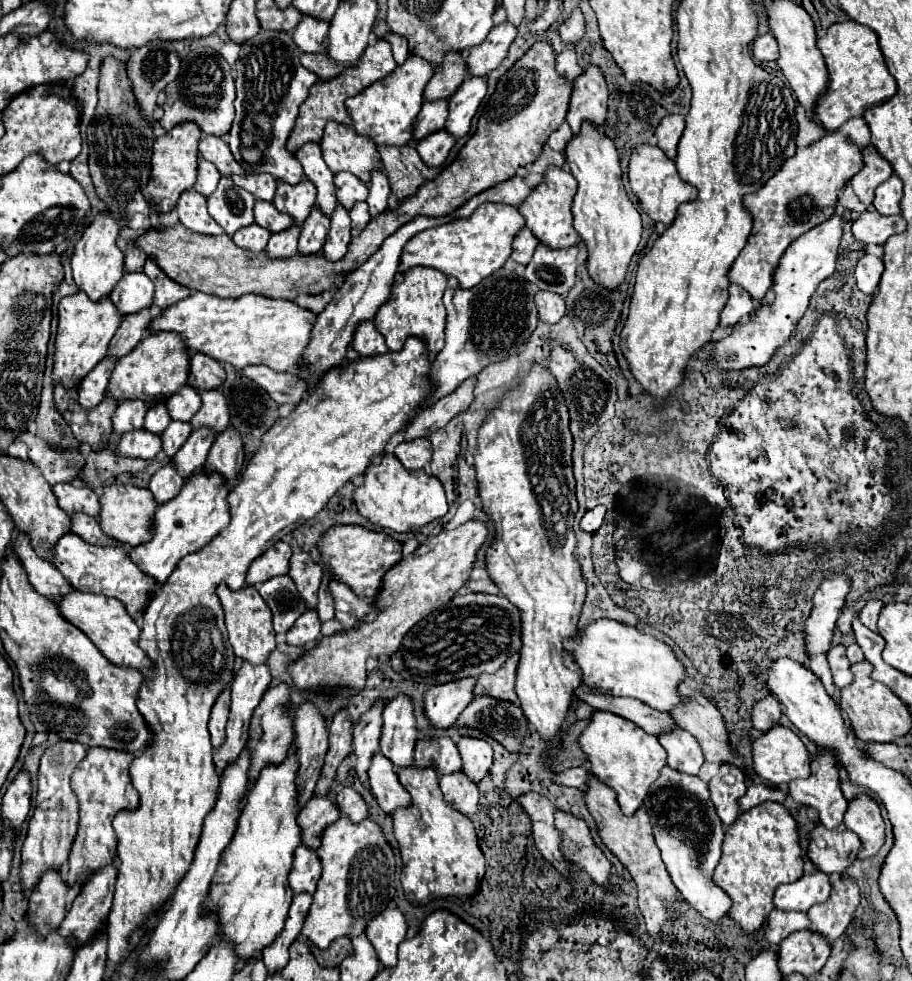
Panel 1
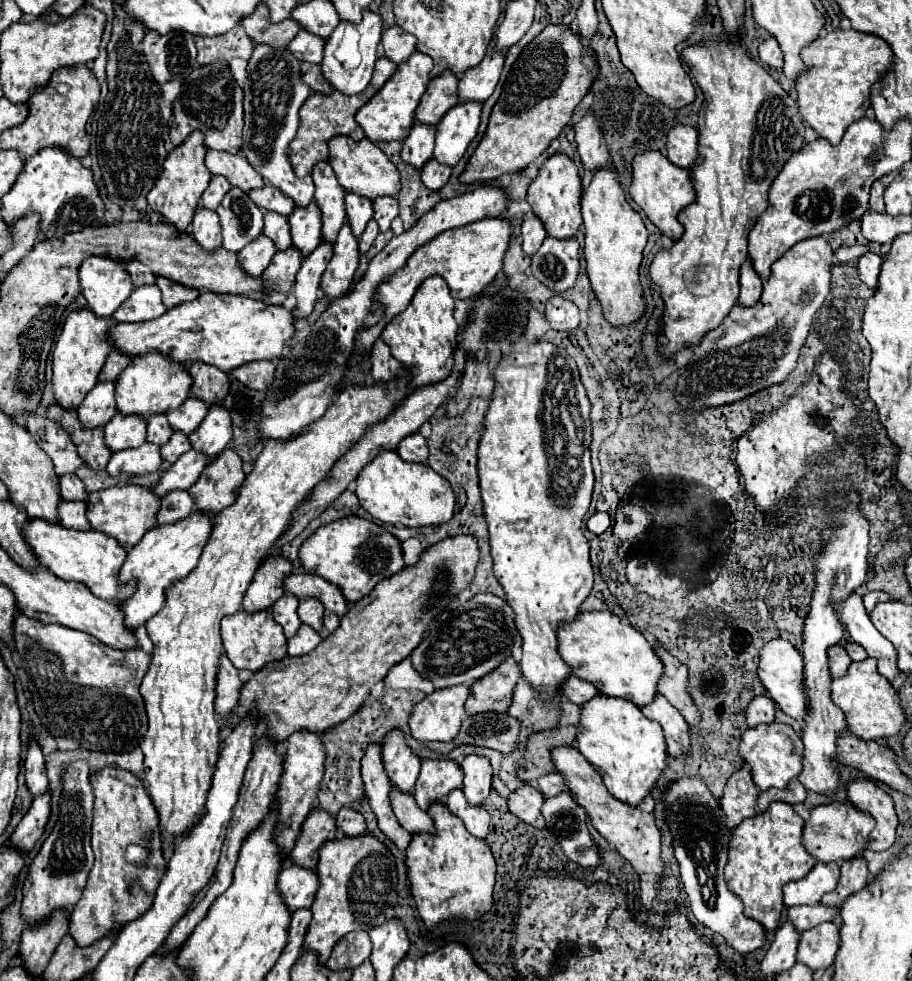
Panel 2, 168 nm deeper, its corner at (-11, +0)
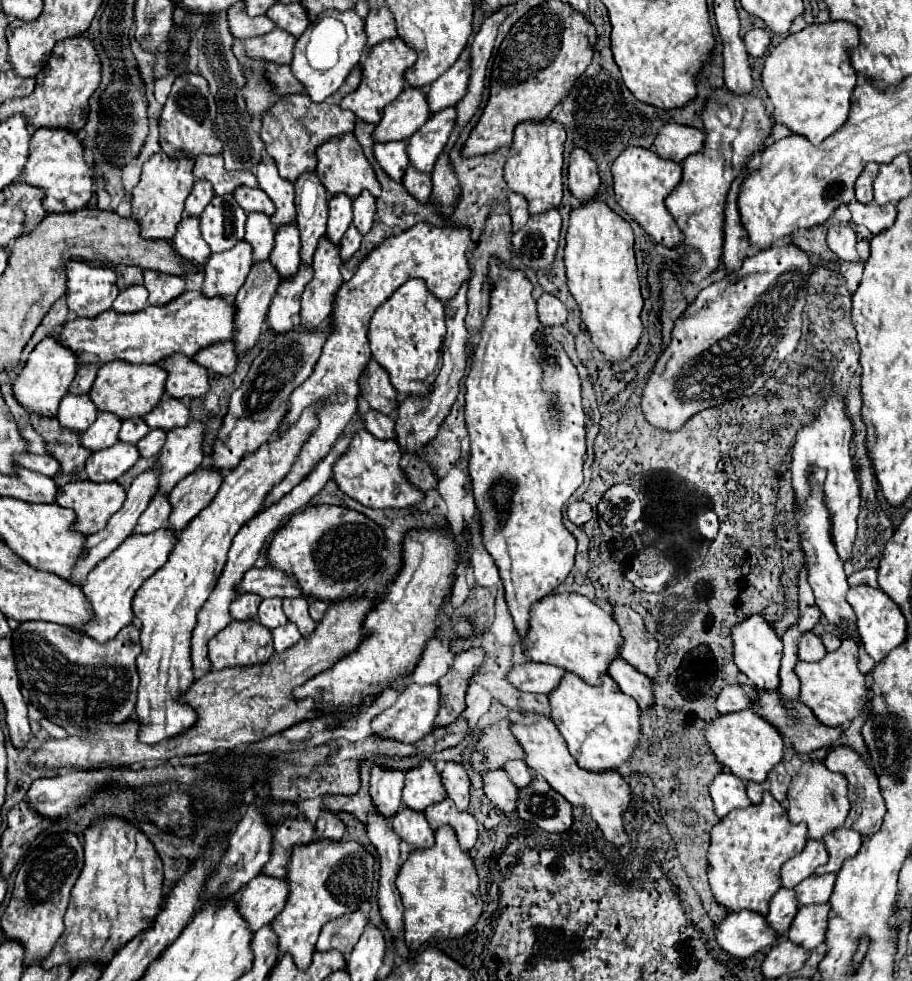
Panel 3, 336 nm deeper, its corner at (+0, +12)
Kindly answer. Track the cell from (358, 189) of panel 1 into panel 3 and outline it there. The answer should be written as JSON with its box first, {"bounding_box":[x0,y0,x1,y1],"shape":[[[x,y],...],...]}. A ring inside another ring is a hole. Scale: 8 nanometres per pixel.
{"bounding_box":[326,194,352,242],"shape":[[[336,194],[334,198],[330,198],[328,206],[330,206],[330,218],[326,236],[332,238],[332,242],[340,242],[340,238],[352,224],[352,198],[348,194]]]}

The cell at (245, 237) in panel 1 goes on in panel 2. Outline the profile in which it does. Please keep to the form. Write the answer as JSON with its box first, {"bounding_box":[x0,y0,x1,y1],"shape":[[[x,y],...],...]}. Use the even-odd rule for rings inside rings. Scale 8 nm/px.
{"bounding_box":[237,234,275,278],"shape":[[[261,234],[259,238],[255,238],[255,242],[245,246],[237,254],[237,260],[239,260],[239,266],[243,272],[247,272],[253,278],[259,278],[263,274],[263,270],[269,266],[273,254],[275,254],[273,242]]]}

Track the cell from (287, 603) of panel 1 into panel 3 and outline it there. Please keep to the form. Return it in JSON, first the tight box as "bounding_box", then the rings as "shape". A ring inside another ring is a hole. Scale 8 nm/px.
{"bounding_box":[258,598,288,630],"shape":[[[280,598],[262,600],[262,604],[258,608],[258,622],[264,626],[270,626],[270,630],[284,626],[288,622],[288,618],[282,612],[282,600]]]}

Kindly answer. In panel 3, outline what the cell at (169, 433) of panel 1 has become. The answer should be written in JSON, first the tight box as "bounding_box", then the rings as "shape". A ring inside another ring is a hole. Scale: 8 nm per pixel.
{"bounding_box":[136,430,168,458],"shape":[[[150,430],[150,432],[136,444],[136,448],[140,450],[140,456],[144,456],[144,458],[158,456],[160,450],[162,450],[162,446],[164,446],[164,442],[166,442],[166,434],[168,434],[168,432],[164,432],[164,430]]]}

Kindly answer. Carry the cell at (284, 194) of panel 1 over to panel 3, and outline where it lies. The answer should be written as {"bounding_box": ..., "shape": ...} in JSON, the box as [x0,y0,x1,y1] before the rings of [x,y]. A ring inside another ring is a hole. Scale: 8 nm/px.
{"bounding_box":[270,222,300,278],"shape":[[[296,222],[284,224],[276,230],[276,246],[270,260],[282,278],[296,272],[296,266],[300,264],[300,230]]]}

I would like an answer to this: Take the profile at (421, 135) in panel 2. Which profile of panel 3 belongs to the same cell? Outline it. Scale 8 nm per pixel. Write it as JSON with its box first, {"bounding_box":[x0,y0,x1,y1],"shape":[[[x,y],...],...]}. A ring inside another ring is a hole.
{"bounding_box":[374,140,410,182],"shape":[[[400,140],[400,142],[384,142],[384,144],[378,142],[378,144],[374,144],[374,156],[376,156],[378,164],[396,182],[402,180],[408,164],[410,164],[406,148],[408,148],[406,146],[406,140]]]}

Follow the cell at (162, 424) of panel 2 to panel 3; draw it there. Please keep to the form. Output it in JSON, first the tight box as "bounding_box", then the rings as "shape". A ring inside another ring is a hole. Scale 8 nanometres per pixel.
{"bounding_box":[120,418,150,442],"shape":[[[128,418],[122,422],[122,430],[120,430],[120,440],[124,442],[138,442],[142,440],[146,434],[150,432],[148,424],[144,422],[144,418]]]}

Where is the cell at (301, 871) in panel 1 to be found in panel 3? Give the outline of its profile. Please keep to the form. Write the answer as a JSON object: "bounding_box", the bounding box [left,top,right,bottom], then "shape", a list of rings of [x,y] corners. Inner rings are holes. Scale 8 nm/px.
{"bounding_box":[240,874,288,932],"shape":[[[258,874],[240,894],[240,914],[248,918],[252,932],[272,922],[288,902],[288,882],[268,874]]]}

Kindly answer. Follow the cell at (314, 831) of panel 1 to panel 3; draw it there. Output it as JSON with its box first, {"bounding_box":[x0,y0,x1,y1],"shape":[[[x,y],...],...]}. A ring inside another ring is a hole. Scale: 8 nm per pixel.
{"bounding_box":[264,818,316,878],"shape":[[[286,818],[276,834],[274,834],[274,846],[272,846],[272,858],[264,866],[264,874],[280,876],[284,878],[288,872],[288,862],[292,858],[292,848],[296,844],[308,844],[316,836],[316,828],[308,818]]]}

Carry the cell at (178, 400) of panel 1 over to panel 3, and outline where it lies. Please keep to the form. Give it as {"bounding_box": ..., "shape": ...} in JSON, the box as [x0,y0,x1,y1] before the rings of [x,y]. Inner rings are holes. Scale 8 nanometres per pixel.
{"bounding_box":[144,396,190,430],"shape":[[[164,396],[160,400],[160,404],[144,420],[148,420],[150,428],[172,430],[176,426],[184,426],[188,422],[188,418],[190,418],[190,410],[182,400]]]}

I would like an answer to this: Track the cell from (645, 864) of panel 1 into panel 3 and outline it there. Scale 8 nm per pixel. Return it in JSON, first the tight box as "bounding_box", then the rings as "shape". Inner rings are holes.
{"bounding_box":[512,714,632,856],"shape":[[[524,714],[522,720],[512,724],[512,732],[526,752],[526,764],[532,770],[536,770],[540,776],[544,776],[548,784],[556,792],[560,792],[572,806],[588,808],[592,812],[590,816],[594,818],[598,828],[604,832],[604,836],[608,836],[608,840],[618,848],[620,856],[626,856],[630,852],[630,842],[628,842],[628,834],[624,832],[624,812],[632,804],[628,782],[616,770],[592,774],[580,768],[576,758],[572,758],[572,754],[568,752],[568,746],[562,734],[558,732],[556,724],[546,716]]]}

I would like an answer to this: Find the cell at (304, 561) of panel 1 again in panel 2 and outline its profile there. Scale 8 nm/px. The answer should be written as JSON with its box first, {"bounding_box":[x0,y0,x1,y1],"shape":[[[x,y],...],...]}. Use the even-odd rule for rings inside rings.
{"bounding_box":[297,598,325,634],"shape":[[[307,598],[307,600],[301,600],[299,602],[299,608],[297,608],[297,614],[299,614],[299,620],[307,626],[311,626],[315,632],[319,634],[325,634],[323,630],[323,606],[319,604],[319,600],[315,598]]]}

